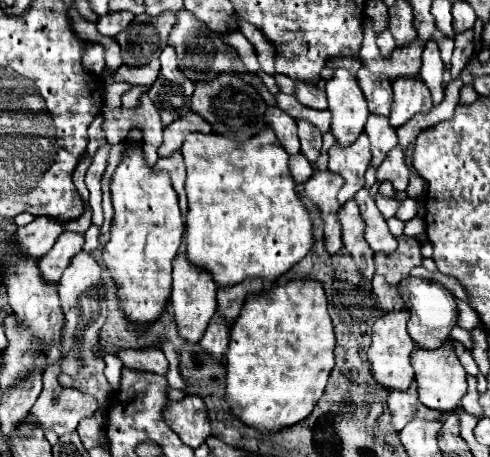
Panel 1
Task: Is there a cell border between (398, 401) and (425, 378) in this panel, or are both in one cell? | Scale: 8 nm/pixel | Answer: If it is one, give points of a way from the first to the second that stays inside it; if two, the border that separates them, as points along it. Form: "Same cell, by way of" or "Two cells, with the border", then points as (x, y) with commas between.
Two cells, with the border (414, 381), (415, 385), (417, 385), (416, 390), (420, 404), (424, 405), (426, 408), (439, 410), (444, 414)

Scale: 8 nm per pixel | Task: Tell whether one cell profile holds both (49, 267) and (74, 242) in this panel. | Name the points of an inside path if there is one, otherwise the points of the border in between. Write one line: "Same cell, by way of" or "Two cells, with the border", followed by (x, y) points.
Same cell, by way of (46, 266)

